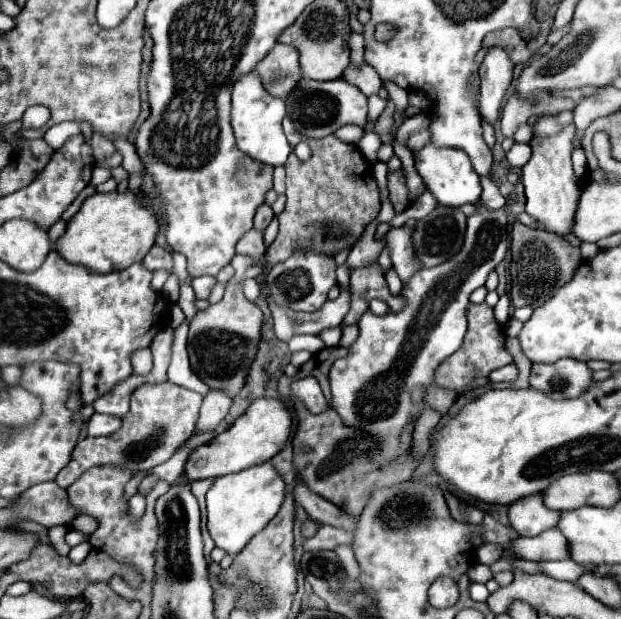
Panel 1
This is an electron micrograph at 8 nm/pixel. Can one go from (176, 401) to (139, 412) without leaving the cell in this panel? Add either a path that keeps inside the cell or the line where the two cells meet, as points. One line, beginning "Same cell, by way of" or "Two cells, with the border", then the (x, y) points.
Same cell, by way of (162, 417)

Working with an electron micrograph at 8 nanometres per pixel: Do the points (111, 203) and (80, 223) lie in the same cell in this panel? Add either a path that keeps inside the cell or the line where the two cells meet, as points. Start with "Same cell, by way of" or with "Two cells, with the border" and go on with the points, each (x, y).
Same cell, by way of (95, 216)

